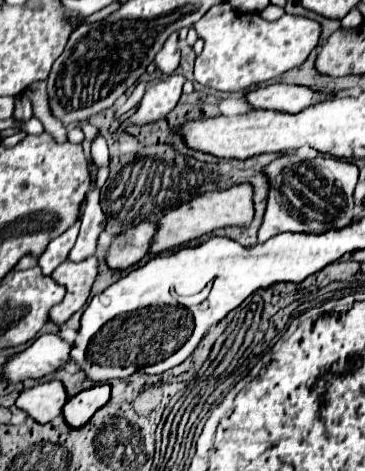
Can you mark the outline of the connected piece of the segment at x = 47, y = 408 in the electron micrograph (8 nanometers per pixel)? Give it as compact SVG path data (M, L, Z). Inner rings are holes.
M52 380L24 390L18 396L16 406L28 412L28 416L34 418L36 422L46 424L52 418L62 414L62 408L66 402L68 402L68 394L64 384L60 380Z

